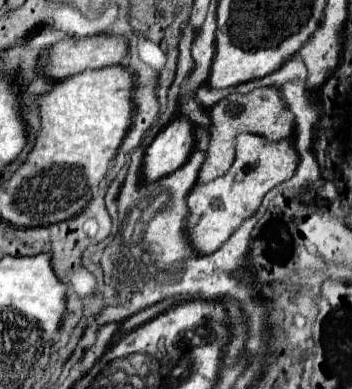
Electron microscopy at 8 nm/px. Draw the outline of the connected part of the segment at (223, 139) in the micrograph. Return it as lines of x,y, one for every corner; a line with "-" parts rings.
260,87
246,95
234,93
222,99
210,109
210,147
202,163
202,171
198,171
198,183
208,183
230,169
234,161
234,137
238,133
254,133
272,143
288,139
292,135
292,129
294,129
294,117
284,107
282,95
276,87

